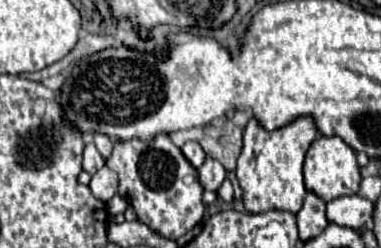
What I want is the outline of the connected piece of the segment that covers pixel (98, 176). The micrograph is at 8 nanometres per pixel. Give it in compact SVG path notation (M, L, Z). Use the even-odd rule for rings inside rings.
M104 165L92 175L92 181L88 183L88 187L96 199L108 203L118 191L118 175Z

